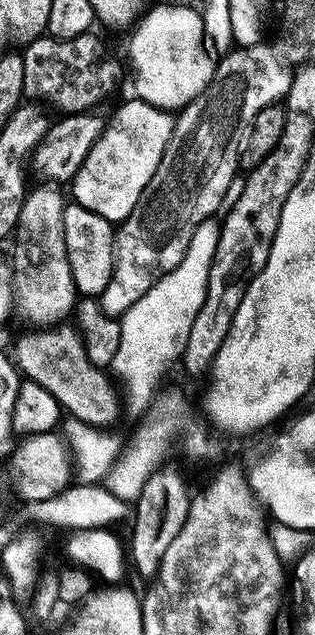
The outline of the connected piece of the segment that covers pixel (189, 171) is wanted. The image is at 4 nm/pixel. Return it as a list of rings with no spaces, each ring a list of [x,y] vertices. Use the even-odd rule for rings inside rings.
[[[267,43],[233,50],[229,57],[219,58],[216,76],[204,88],[204,96],[192,103],[190,112],[195,119],[184,134],[183,131],[179,134],[174,152],[155,178],[138,216],[119,226],[112,282],[98,298],[100,306],[111,317],[123,317],[128,301],[138,303],[138,299],[147,295],[144,285],[150,285],[148,281],[156,285],[171,271],[168,265],[178,267],[182,263],[190,239],[194,239],[194,231],[198,231],[202,222],[213,220],[216,212],[221,212],[220,204],[236,173],[241,172],[240,154],[246,148],[256,116],[267,105],[287,98],[293,74],[288,73],[279,55]],[[132,261],[136,261],[140,269],[132,269]]]

